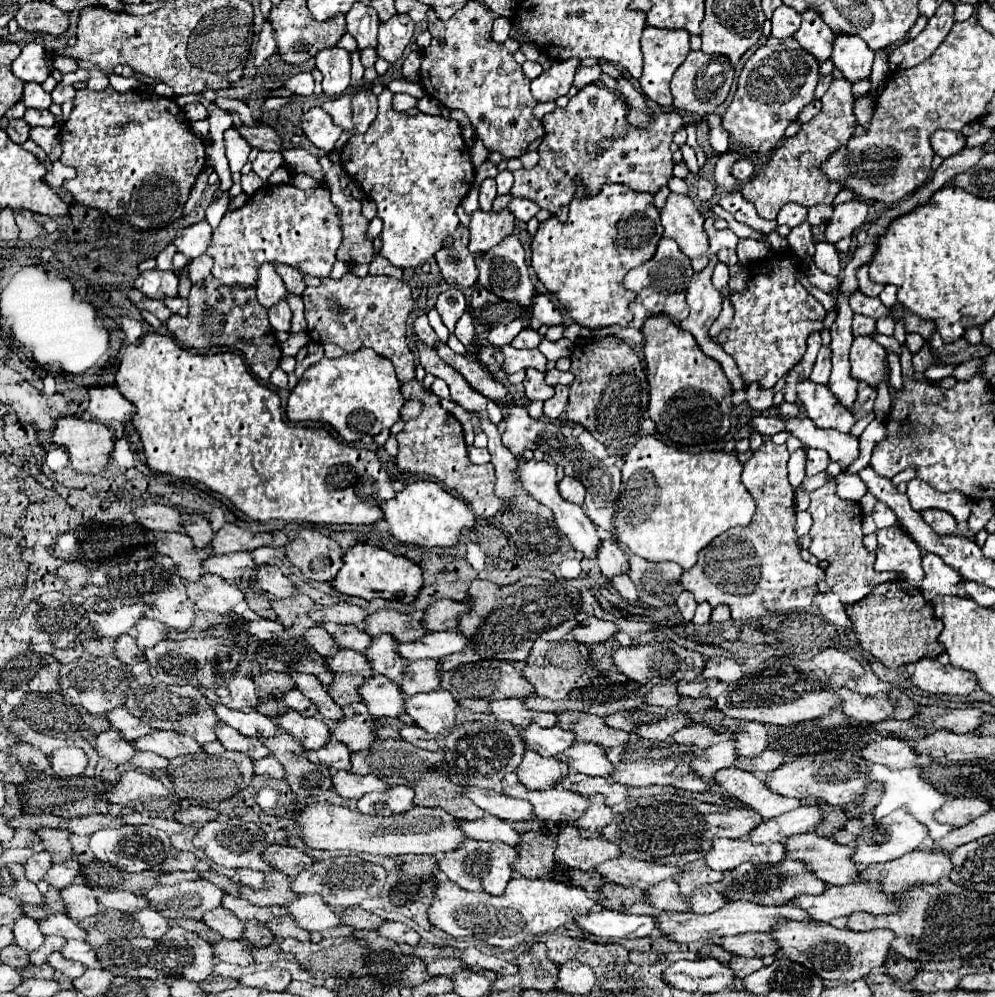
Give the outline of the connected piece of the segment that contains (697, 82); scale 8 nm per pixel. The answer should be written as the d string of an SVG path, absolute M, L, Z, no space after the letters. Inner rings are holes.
M690 51L686 61L678 67L672 79L672 95L674 107L696 115L698 121L706 121L706 117L728 97L728 91L734 81L734 67L722 55L706 55L702 51Z

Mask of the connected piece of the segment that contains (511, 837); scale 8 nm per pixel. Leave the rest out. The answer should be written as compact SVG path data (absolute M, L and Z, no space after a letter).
M486 815L484 819L476 819L476 821L462 821L460 829L470 839L478 839L478 841L502 841L512 847L518 847L522 843L522 835L512 827L512 823L502 821L500 817L494 815Z

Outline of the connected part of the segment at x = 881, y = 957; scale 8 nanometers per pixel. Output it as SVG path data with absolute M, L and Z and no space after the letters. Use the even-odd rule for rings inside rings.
M788 921L770 931L770 935L778 941L780 951L778 959L792 959L818 973L822 979L836 981L856 981L866 977L870 971L884 967L886 955L890 953L890 943L894 941L894 933L890 929L874 929L874 931L852 931L852 929L836 929L828 923L800 923Z

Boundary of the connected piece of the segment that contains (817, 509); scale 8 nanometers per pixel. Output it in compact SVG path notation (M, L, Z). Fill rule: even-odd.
M834 481L826 483L820 489L814 489L810 493L810 507L808 513L812 515L814 523L808 535L812 535L810 547L808 551L812 555L816 555L822 561L828 561L826 567L826 577L824 581L818 583L820 591L832 591L840 597L840 601L844 601L844 605L856 603L860 599L864 599L876 585L886 583L886 581L894 581L898 579L898 573L878 573L874 569L874 553L870 553L862 539L862 509L856 501L842 501L836 493L834 493L836 485Z

